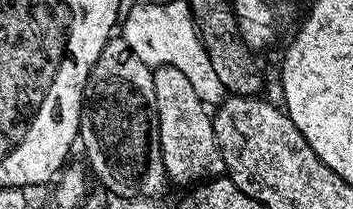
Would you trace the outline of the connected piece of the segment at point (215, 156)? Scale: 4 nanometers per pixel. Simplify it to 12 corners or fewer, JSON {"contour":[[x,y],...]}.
{"contour":[[153,71],[171,184],[223,176],[213,116],[185,74]]}

